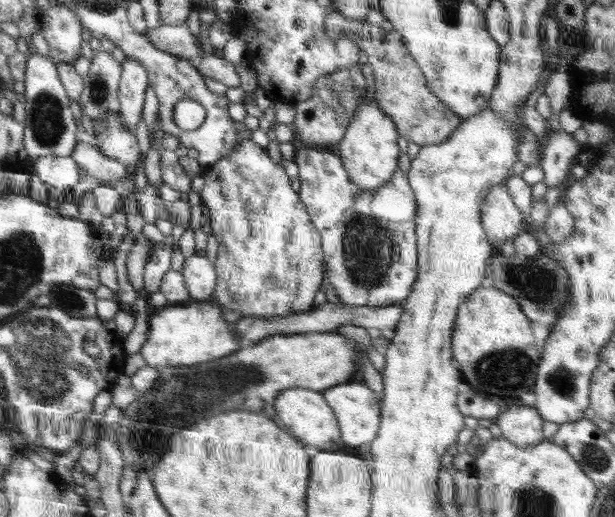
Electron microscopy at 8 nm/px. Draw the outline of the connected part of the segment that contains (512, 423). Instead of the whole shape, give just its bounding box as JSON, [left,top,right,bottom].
[493,405,544,447]

